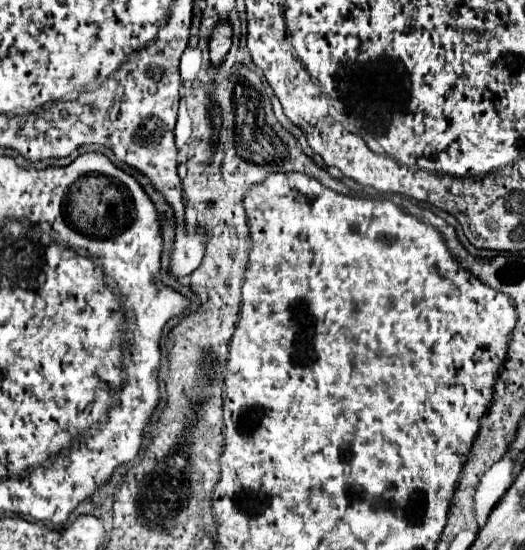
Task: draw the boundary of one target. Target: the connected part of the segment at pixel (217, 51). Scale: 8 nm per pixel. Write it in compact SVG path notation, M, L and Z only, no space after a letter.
M218 24L218 28L214 28L212 36L210 36L210 58L212 64L220 64L224 54L230 48L230 40L232 40L232 28L228 24Z

